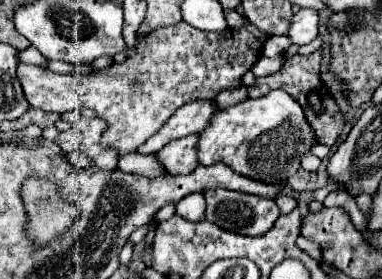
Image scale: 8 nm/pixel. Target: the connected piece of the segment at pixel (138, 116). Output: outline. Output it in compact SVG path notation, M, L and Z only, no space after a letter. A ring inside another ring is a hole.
M247 19L241 29L225 29L221 33L199 31L181 21L171 27L155 29L145 37L137 37L135 53L123 63L113 63L109 69L63 75L53 73L47 67L19 63L17 77L25 99L35 109L65 113L85 105L95 108L98 117L109 125L100 143L119 149L119 155L123 155L135 153L135 149L155 135L181 105L189 103L189 99L195 101L217 97L217 93L205 91L201 83L221 81L221 91L241 87L243 75L261 57L267 37L267 33L253 27Z

